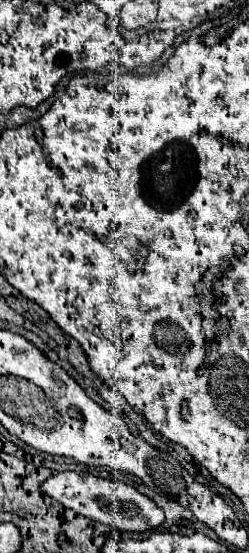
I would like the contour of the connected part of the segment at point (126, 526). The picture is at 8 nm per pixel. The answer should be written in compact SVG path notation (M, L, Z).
M59 472L43 482L43 492L61 502L65 508L75 510L81 516L97 520L107 526L115 526L127 532L145 532L161 526L165 522L163 510L145 494L117 480L97 478L93 474L77 474L77 472Z

